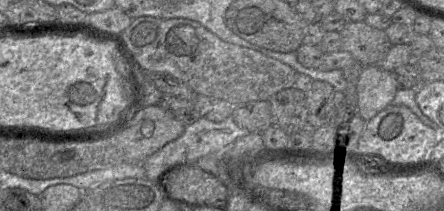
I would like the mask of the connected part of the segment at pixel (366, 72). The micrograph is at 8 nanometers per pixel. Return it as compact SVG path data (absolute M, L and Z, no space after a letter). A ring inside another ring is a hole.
M377 65L364 66L357 81L356 112L366 122L390 106L398 91L394 73Z

